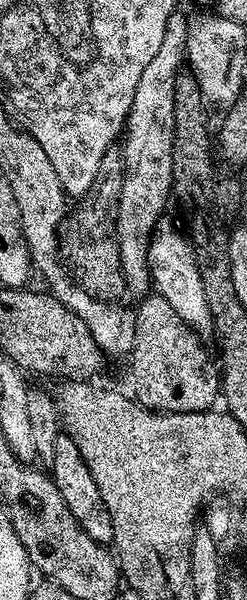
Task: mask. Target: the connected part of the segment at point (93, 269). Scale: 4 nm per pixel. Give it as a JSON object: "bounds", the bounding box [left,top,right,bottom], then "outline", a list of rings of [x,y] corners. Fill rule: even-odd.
{"bounds":[57,148,127,303],"outline":[[[120,148],[108,149],[103,159],[99,159],[95,183],[87,187],[82,197],[76,198],[74,205],[77,206],[66,212],[57,232],[57,246],[61,249],[61,259],[69,270],[69,276],[96,300],[110,303],[120,302],[120,297],[127,293],[117,242],[119,195],[123,191],[124,174],[125,160],[121,157]]]}

